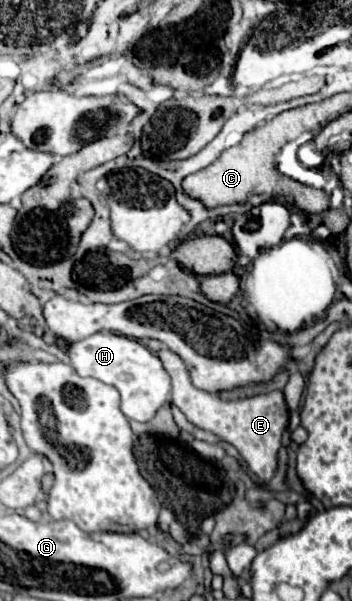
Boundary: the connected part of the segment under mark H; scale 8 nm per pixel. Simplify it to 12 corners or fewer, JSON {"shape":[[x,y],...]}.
{"shape":[[95,333],[67,353],[81,377],[121,393],[131,421],[169,401],[161,359],[135,339]]}

